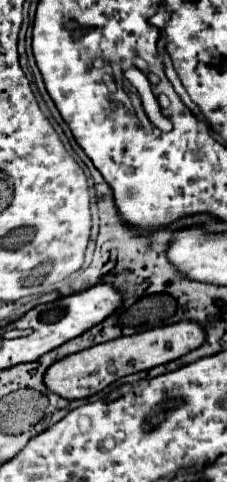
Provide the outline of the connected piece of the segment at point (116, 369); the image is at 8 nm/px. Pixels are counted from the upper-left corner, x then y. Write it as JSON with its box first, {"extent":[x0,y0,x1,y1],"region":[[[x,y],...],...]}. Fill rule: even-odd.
{"extent":[46,321,206,399],"region":[[[178,321],[172,325],[152,327],[152,329],[134,333],[130,337],[118,337],[114,341],[106,341],[60,359],[46,371],[46,387],[50,387],[50,391],[66,399],[92,397],[94,393],[102,391],[106,385],[114,383],[116,379],[174,361],[198,349],[204,341],[206,341],[206,331],[204,327],[198,327],[196,321]]]}

